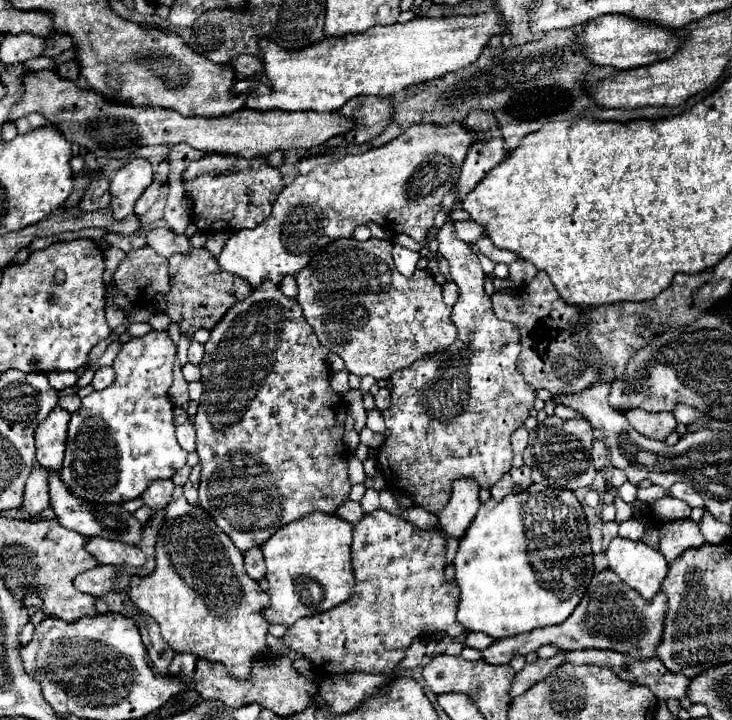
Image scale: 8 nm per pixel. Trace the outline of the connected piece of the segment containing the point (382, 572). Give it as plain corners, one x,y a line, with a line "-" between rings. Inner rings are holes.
376,509
360,523
354,525
354,543
352,543
352,567
356,575
356,587
352,601
338,605
320,615
304,617
288,627
284,635
286,647
304,653
304,657
320,671
352,673
352,671
372,671
372,673
390,673
404,659
406,649
416,637
432,636
444,631
450,637
458,637
464,627
456,619
458,605
458,587
444,581
444,537
438,531
422,531
416,525
396,517
384,509

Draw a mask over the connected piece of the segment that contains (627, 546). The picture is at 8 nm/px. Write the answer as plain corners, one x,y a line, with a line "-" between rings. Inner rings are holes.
614,537
608,543
606,555
610,569
644,599
652,599
660,591
660,583
668,571
668,563
660,551
644,541

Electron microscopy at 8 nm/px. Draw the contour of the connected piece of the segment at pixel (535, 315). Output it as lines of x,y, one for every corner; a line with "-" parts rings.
714,269
702,271
700,275
676,275
672,279
670,287
666,287
656,299
646,299
644,303
612,303
604,307
592,307
588,311
580,311
580,307
572,307
560,299
556,287
552,287
552,281
544,271
538,271
538,275
532,279
532,293
530,297
520,291
520,295
510,295
510,293
498,293
498,319
510,321
512,325
520,327
522,335
522,345
524,351
520,353
518,359
518,371
524,375
524,379
534,387
534,389
548,389
552,395
574,395
580,393
592,383
598,381
616,381
624,375
628,359
646,343
652,343
656,335
662,335
664,331
672,327
684,327
688,323
694,323
696,319
702,319
708,309
696,307
694,305
694,295
696,289
702,287
708,279
712,279

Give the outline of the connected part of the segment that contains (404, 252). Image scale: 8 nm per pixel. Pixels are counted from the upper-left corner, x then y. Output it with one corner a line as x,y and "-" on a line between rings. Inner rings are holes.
396,243
392,255
394,255
394,265
398,267
398,271
402,275
412,275
416,271
416,263
420,261
420,253
418,251
410,251
410,249
406,249
406,247

